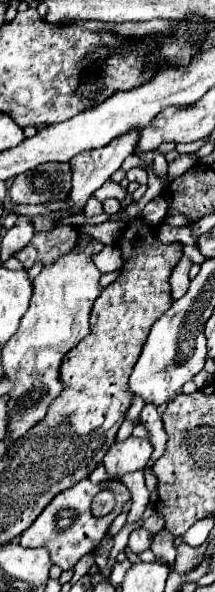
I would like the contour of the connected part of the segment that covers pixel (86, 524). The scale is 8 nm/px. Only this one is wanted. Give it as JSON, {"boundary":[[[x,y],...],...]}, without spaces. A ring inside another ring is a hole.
{"boundary":[[[85,478],[83,482],[75,484],[73,488],[57,494],[45,506],[45,510],[39,514],[39,518],[21,534],[19,544],[27,546],[27,548],[47,548],[49,554],[51,554],[53,564],[57,564],[61,570],[71,570],[81,556],[91,554],[99,546],[99,542],[107,534],[107,528],[111,526],[115,516],[121,512],[123,502],[129,500],[129,498],[131,498],[131,494],[123,486],[121,480],[107,480],[107,482],[101,482],[101,484],[93,484],[89,478]],[[105,488],[113,490],[115,508],[105,516],[93,516],[93,512],[91,512],[93,498],[95,498],[95,494],[99,494]]]}

